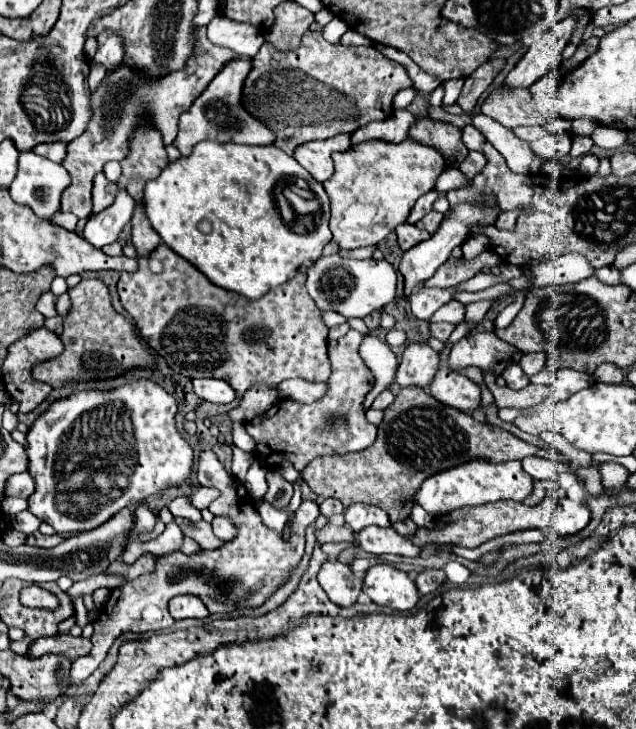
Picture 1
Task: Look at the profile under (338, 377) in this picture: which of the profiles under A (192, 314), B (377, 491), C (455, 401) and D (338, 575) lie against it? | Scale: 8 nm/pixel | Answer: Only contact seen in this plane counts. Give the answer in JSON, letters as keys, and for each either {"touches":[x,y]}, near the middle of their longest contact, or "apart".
{"A":{"touches":[330,365]},"B":{"touches":[343,453]},"C":"apart","D":"apart"}

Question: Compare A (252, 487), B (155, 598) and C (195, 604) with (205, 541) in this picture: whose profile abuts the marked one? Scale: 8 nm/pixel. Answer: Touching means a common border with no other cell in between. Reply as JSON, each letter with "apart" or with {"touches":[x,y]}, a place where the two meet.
{"A":"apart","B":{"touches":[213,548]},"C":"apart"}

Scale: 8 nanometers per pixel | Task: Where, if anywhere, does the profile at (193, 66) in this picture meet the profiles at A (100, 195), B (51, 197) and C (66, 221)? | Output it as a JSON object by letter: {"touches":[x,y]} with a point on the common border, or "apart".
{"A":{"touches":[92,190]},"B":{"touches":[67,185]},"C":{"touches":[70,212]}}

